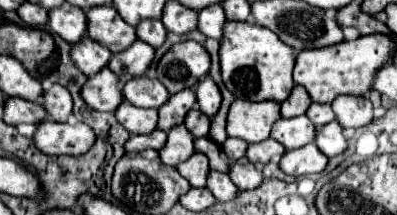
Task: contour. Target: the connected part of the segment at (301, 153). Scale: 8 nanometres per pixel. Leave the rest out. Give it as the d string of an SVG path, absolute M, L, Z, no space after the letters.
M310 143L310 147L288 151L286 157L282 157L280 161L280 169L286 175L294 175L294 177L318 175L326 169L326 165L328 165L328 157L314 143Z

